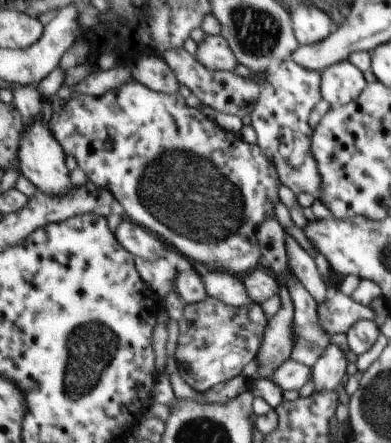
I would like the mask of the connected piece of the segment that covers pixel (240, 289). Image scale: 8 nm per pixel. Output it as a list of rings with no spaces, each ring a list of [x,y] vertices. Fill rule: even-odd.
[[[208,270],[202,273],[202,279],[212,297],[222,299],[231,306],[250,306],[249,303],[254,302],[248,295],[242,277],[224,270]]]

